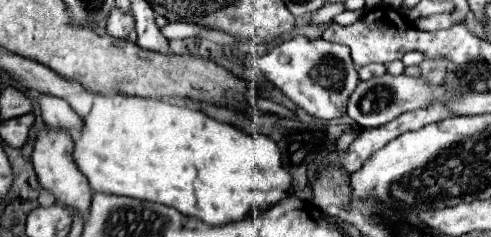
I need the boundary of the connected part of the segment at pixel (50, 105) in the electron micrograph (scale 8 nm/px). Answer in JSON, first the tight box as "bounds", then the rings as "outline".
{"bounds":[38,94,80,136],"outline":[[[38,94],[38,104],[40,104],[40,112],[42,112],[42,120],[48,126],[58,126],[58,128],[66,128],[72,136],[80,134],[80,116],[68,106],[68,102],[54,98],[54,96],[44,96]]]}

